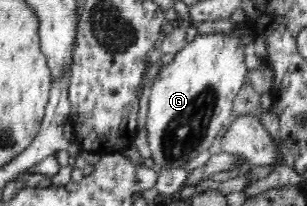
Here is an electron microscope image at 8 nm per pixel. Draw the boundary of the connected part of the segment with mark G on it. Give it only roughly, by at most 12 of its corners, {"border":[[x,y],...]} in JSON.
{"border":[[233,33],[198,34],[151,85],[155,170],[216,147],[248,73]]}

